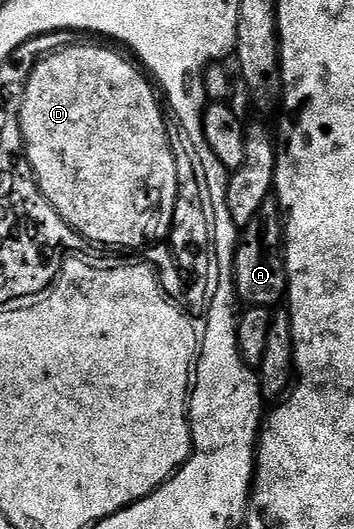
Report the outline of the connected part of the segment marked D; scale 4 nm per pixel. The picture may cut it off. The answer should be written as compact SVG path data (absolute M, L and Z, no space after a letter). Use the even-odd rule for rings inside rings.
M80 42L71 48L61 48L53 52L52 55L45 56L39 66L28 75L27 83L23 86L19 114L21 138L24 139L24 154L33 168L33 174L41 194L49 200L57 214L74 231L88 232L85 239L88 239L89 236L96 236L92 243L96 246L99 245L100 241L108 240L104 246L105 249L130 250L126 248L141 248L144 250L166 240L173 227L175 200L180 193L178 157L176 158L175 154L172 153L172 144L168 141L170 128L166 123L165 113L160 113L160 104L156 101L155 94L152 93L153 85L150 83L149 77L135 63L132 65L126 57L119 56L118 53L111 52L108 48L95 47L98 47L95 43Z

